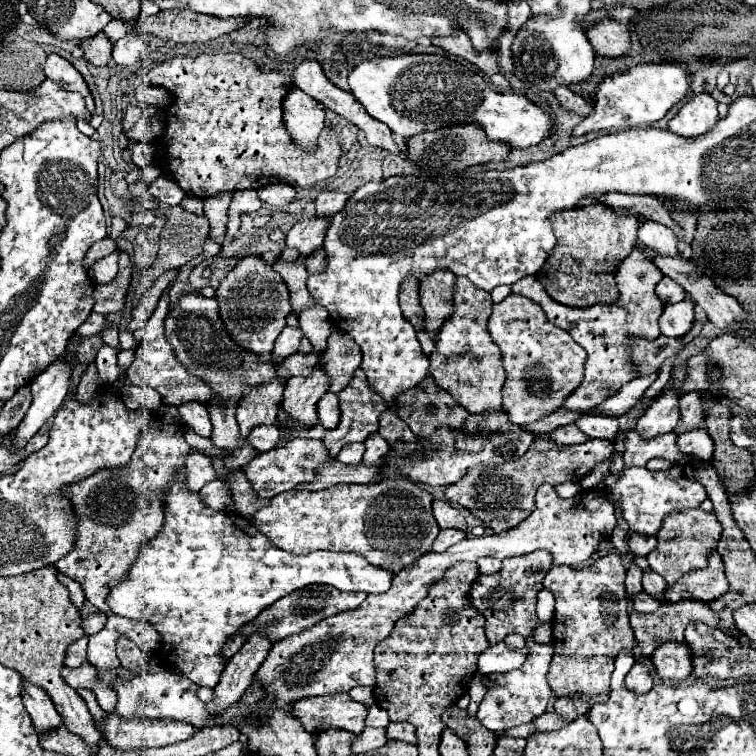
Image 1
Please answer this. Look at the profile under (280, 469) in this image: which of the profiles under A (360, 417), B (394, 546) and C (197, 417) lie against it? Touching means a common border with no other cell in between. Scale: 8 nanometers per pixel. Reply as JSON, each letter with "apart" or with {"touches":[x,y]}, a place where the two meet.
{"A":{"touches":[327,449]},"B":{"touches":[282,492]},"C":"apart"}

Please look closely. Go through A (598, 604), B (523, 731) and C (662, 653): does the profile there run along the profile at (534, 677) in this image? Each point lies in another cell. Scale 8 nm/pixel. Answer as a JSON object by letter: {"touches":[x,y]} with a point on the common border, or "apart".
{"A":{"touches":[548,669]},"B":{"touches":[517,725]},"C":"apart"}

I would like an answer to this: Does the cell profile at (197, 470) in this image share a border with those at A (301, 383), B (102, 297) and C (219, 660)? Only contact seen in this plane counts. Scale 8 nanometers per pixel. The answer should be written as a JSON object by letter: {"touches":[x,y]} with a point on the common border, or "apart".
{"A":"apart","B":"apart","C":{"touches":[185,481]}}

